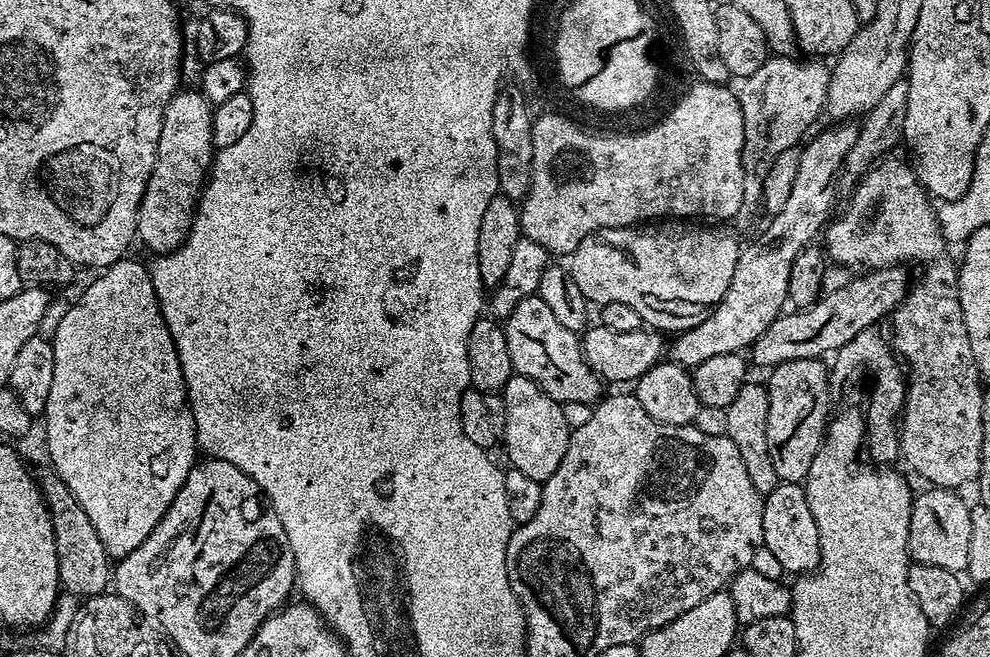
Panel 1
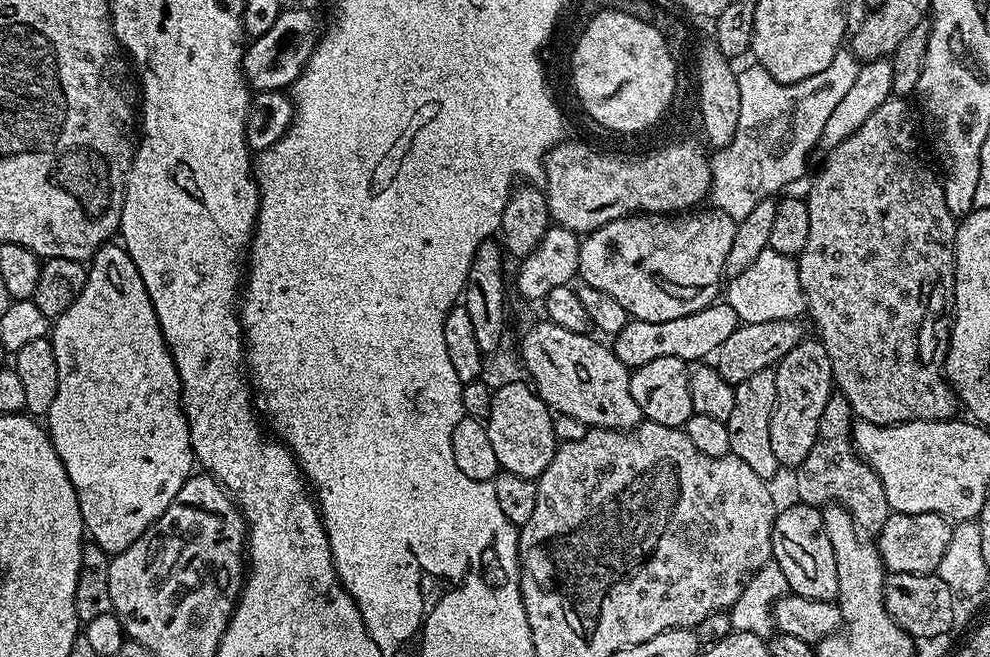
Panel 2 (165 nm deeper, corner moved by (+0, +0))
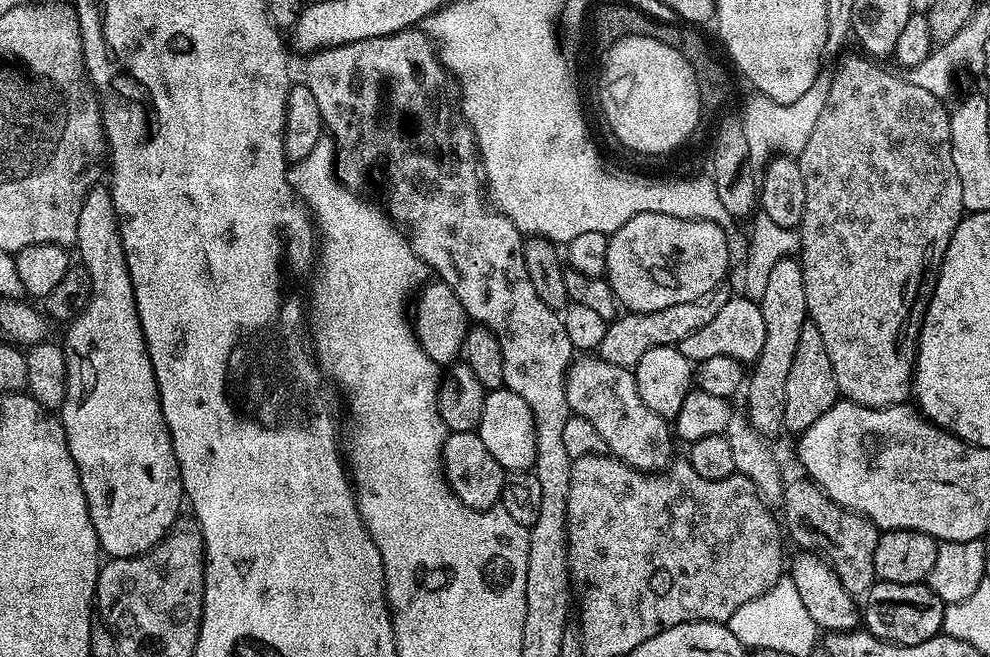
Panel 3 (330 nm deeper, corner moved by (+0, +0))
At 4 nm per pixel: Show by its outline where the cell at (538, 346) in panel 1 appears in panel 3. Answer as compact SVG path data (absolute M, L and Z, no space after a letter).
M584 354L569 364L564 381L569 413L586 418L602 434L605 449L617 460L639 472L659 472L672 463L674 436L669 421L642 402L633 369L614 366L596 354Z

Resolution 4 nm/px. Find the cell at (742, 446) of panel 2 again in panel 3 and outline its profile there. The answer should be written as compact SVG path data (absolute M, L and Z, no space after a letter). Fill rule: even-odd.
M791 255L776 262L770 269L769 277L766 281L766 288L758 301L762 310L762 322L766 328L766 342L762 342L762 354L751 365L750 375L746 380L746 392L748 388L748 409L746 415L752 423L752 429L758 435L765 438L781 435L784 426L784 401L782 398L786 394L786 374L790 374L790 362L794 362L794 349L798 347L798 334L802 334L802 326L809 323L808 307L806 306L806 286L802 282L802 266L799 259ZM764 396L776 396L776 401L772 404L772 412L767 412L760 403Z

